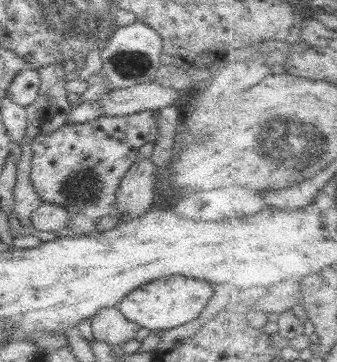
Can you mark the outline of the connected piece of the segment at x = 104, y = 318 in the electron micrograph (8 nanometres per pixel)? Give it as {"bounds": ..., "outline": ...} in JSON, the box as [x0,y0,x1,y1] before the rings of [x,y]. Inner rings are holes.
{"bounds":[91,306,141,345],"outline":[[[117,306],[97,311],[91,321],[94,339],[111,345],[124,344],[135,338],[141,328],[138,323],[125,319]]]}

